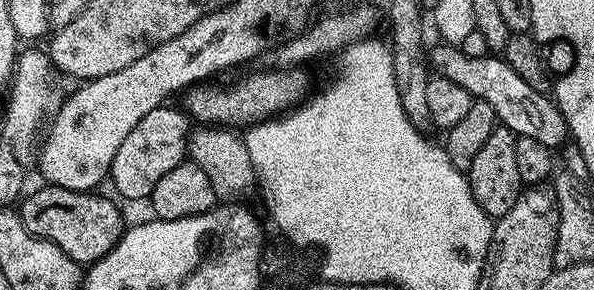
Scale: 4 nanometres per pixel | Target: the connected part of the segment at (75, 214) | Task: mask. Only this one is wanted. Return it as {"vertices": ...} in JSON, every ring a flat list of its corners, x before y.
{"vertices":[[48,183,42,184,42,186,42,189,35,190,29,198,26,196,20,202,22,205,19,205,23,227,27,227,27,231,32,237,43,237,45,240,55,243,55,247,62,249,71,260,76,261,82,267,92,266,107,251,111,251,117,246,117,240,120,239,123,232,121,213,107,198,96,197,98,194,93,191,80,193]]}

